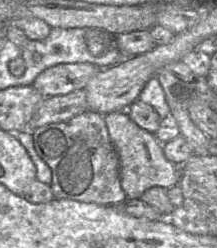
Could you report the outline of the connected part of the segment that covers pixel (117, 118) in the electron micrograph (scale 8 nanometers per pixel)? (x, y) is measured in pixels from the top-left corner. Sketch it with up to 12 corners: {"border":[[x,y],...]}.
{"border":[[125,110],[105,115],[121,187],[140,198],[178,184],[155,134]]}

